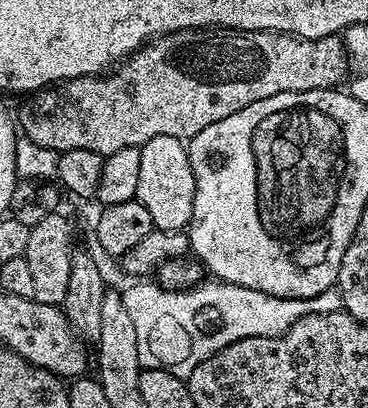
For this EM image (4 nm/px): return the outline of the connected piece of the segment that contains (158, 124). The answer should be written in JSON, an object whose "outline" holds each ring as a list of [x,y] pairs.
{"outline":[[[187,27],[184,31],[172,31],[149,39],[107,73],[84,75],[81,79],[70,79],[33,94],[29,98],[32,100],[21,109],[20,119],[18,115],[18,127],[23,138],[57,153],[90,149],[106,156],[118,153],[118,149],[141,148],[150,137],[163,135],[190,141],[202,133],[206,125],[214,125],[214,121],[222,121],[222,117],[230,117],[230,113],[238,113],[238,109],[246,109],[246,105],[254,105],[254,101],[287,91],[339,88],[349,78],[348,63],[350,56],[340,35],[300,39],[296,35],[281,35],[278,31]]]}

